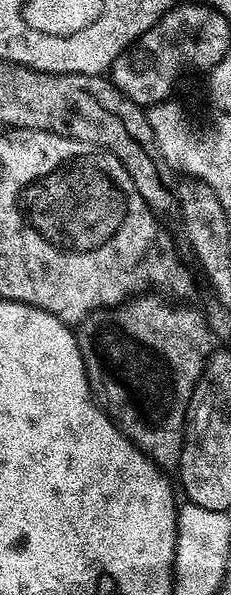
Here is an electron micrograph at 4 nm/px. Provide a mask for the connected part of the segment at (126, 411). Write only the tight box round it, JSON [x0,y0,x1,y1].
[77,294,213,470]

